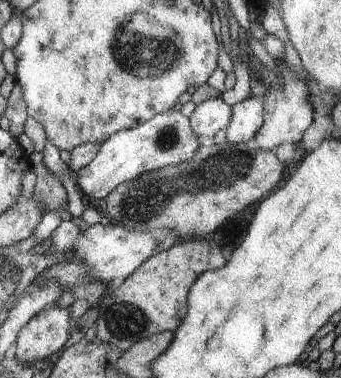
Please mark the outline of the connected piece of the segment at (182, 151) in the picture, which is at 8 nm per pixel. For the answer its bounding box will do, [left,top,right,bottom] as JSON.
[77,107,200,199]

